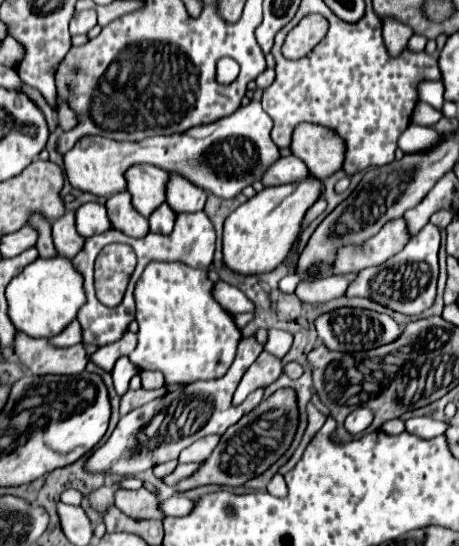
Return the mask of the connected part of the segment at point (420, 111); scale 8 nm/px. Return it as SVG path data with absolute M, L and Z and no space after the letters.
M418 102L418 106L414 108L414 114L412 114L412 124L418 124L418 126L434 126L440 118L442 118L442 114L438 110L434 110L430 104Z

